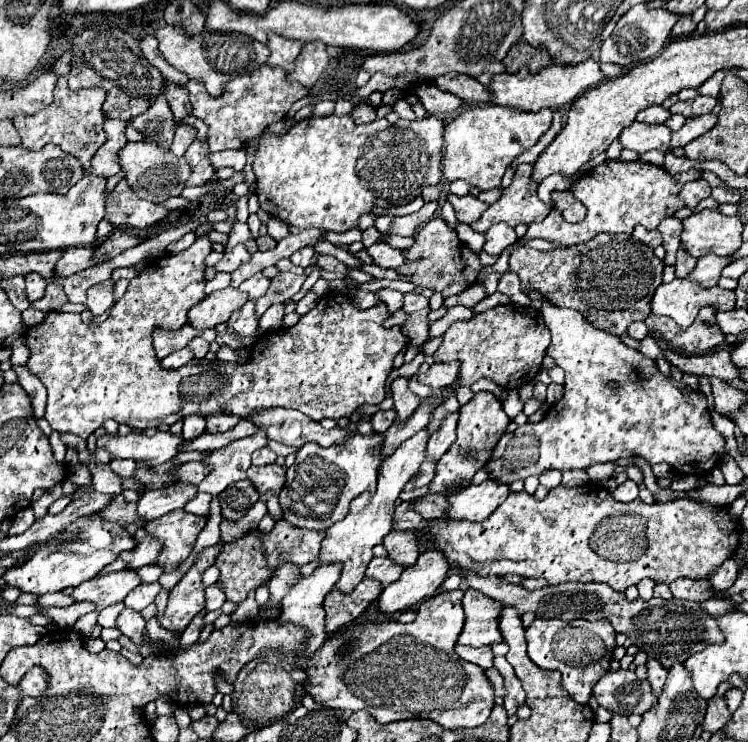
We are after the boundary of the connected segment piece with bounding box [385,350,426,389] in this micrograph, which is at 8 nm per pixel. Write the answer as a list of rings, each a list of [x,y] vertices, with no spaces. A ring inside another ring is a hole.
[[[420,350],[412,362],[407,364],[404,363],[400,368],[393,369],[385,382],[385,388],[390,389],[391,383],[397,377],[410,377],[415,375],[415,373],[418,372],[420,365],[424,362],[425,356],[424,350]]]

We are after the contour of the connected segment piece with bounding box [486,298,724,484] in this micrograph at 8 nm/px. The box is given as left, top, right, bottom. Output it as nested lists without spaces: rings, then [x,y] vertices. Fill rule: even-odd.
[[[542,298],[540,314],[552,332],[552,342],[546,354],[552,356],[566,372],[564,396],[549,408],[540,424],[526,422],[524,426],[518,426],[516,432],[506,432],[498,440],[496,448],[486,460],[486,470],[494,482],[510,484],[514,480],[538,476],[544,470],[584,470],[598,462],[616,462],[628,456],[640,456],[650,464],[664,462],[680,474],[706,474],[716,466],[718,458],[724,454],[724,436],[712,426],[704,394],[680,392],[672,378],[660,374],[652,358],[628,348],[614,334],[596,330],[576,310],[560,308]],[[608,380],[618,382],[618,390],[610,390]]]

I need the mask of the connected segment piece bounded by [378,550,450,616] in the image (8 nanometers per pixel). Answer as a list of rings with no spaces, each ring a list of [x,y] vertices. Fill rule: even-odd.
[[[424,550],[416,564],[404,568],[400,578],[386,586],[378,598],[378,612],[396,616],[418,604],[424,598],[434,596],[436,588],[448,574],[448,562],[440,552]]]

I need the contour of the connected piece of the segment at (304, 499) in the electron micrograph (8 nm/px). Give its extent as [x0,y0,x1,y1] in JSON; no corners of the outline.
[280,432,382,530]

